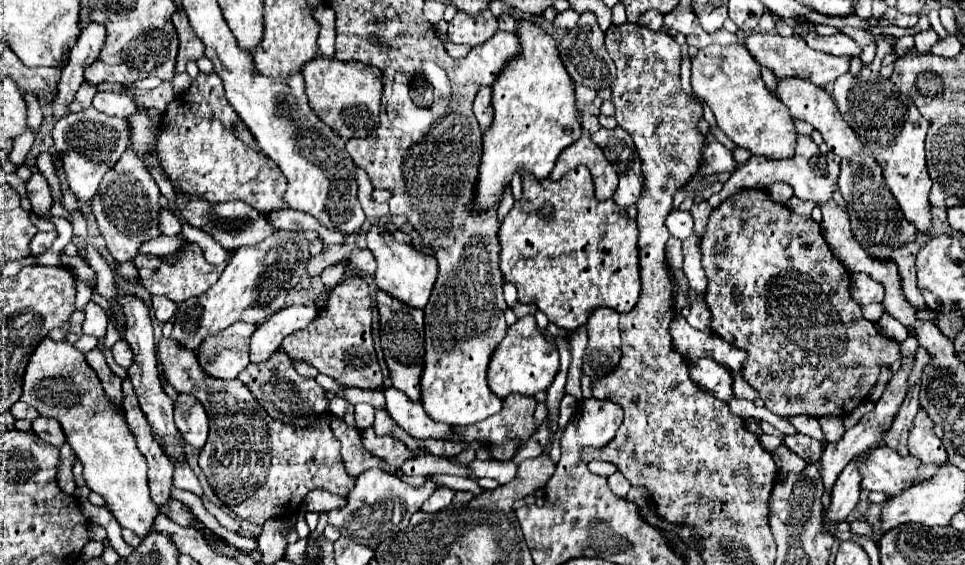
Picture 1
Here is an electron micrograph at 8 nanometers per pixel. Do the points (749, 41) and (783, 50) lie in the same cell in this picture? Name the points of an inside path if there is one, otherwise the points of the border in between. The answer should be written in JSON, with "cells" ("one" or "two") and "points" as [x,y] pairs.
{"cells":"one","points":[[766,40]]}

